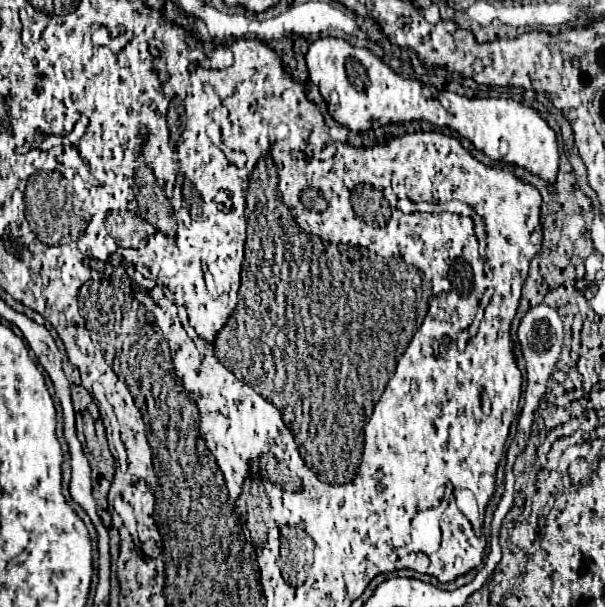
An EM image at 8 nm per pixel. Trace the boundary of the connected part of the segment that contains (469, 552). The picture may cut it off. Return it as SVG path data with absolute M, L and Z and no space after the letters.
M451 501L444 510L444 514L440 518L440 528L442 528L442 544L434 554L412 552L410 556L405 556L396 562L396 570L412 569L420 574L436 576L440 582L452 582L458 576L462 576L468 570L482 564L482 556L484 556L487 545L486 539L478 537L472 532L470 520L457 508L455 501Z

